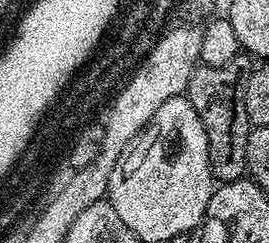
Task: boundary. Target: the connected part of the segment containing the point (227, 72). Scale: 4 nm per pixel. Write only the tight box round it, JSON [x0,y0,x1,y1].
[186,53,253,184]

